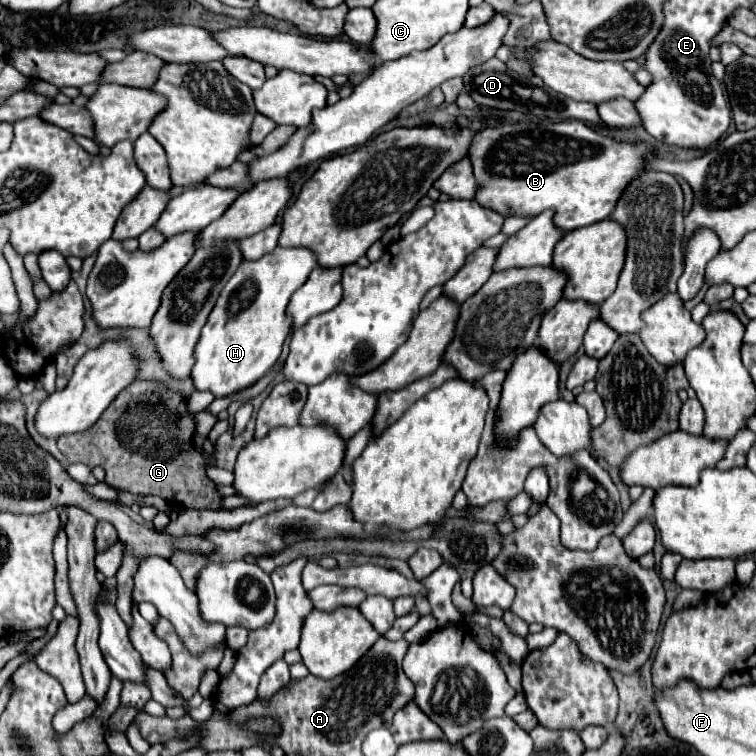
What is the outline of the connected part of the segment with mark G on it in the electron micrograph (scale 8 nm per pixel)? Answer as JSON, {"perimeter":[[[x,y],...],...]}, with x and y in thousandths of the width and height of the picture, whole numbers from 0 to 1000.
{"perimeter":[[[179,503],[171,513],[165,513],[134,548],[123,566],[97,574],[81,577],[75,582],[75,593],[83,598],[91,614],[110,611],[112,616],[136,616],[142,624],[142,640],[152,646],[171,648],[176,653],[205,653],[218,659],[226,667],[242,667],[247,672],[276,672],[290,675],[292,656],[284,648],[284,640],[271,630],[271,606],[255,593],[255,550],[247,548],[247,529],[231,519],[205,511],[202,505]]]}

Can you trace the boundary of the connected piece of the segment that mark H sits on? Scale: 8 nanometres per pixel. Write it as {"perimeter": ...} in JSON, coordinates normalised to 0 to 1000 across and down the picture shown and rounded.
{"perimeter":[[[369,325],[343,344],[321,344],[292,384],[258,458],[258,481],[253,489],[258,516],[298,526],[335,511],[353,495],[369,476],[374,452],[382,442],[382,418],[377,415],[377,407],[388,386],[409,368],[417,349],[411,331]]]}

